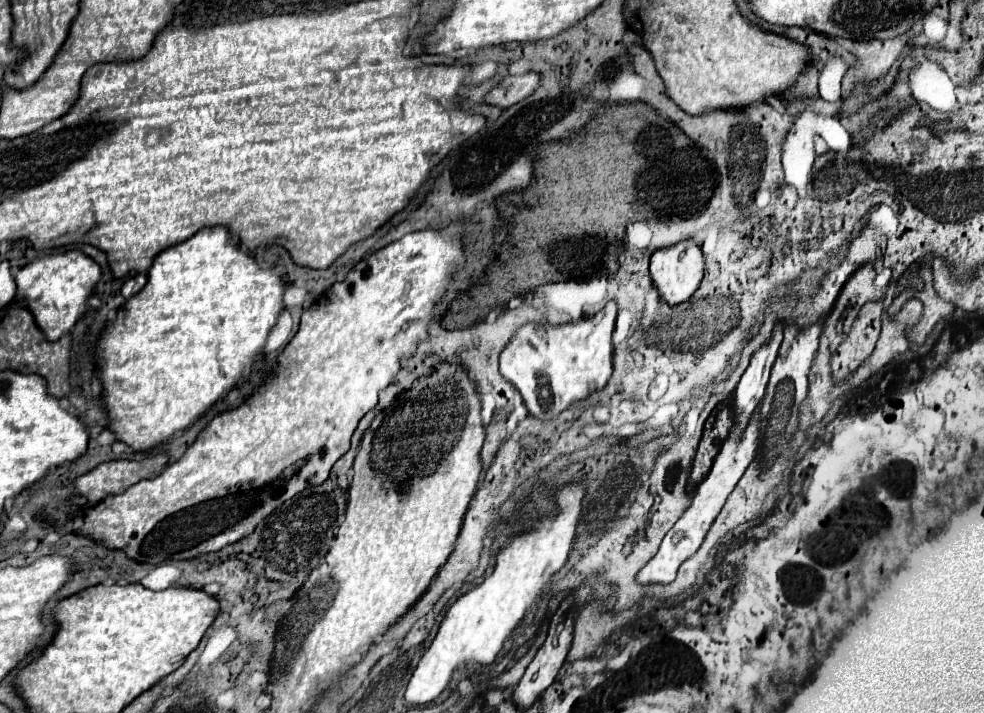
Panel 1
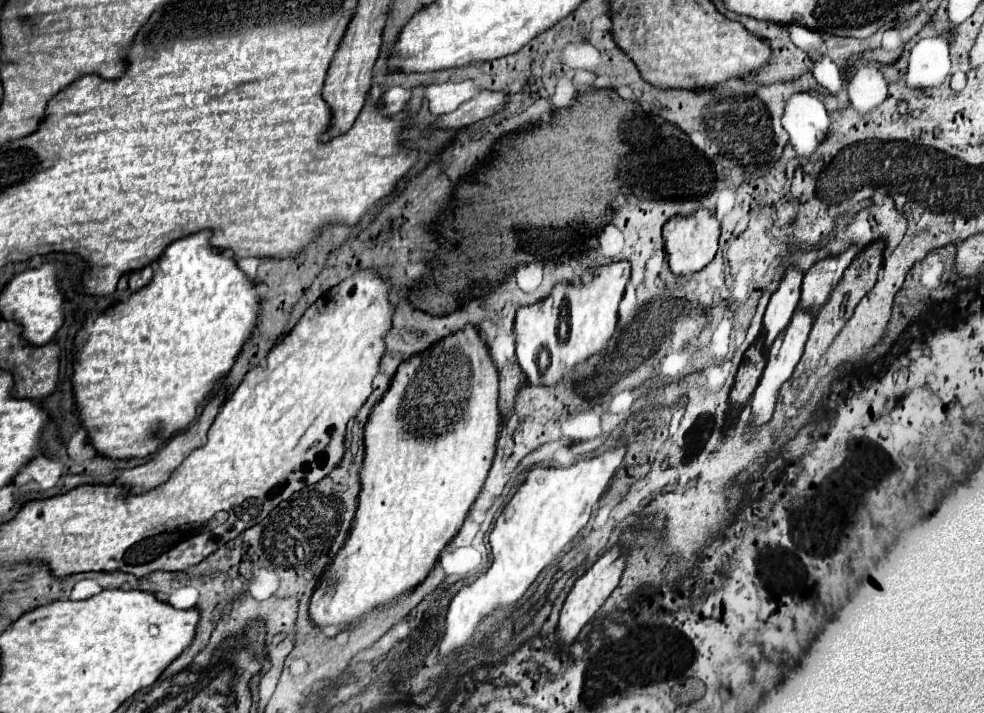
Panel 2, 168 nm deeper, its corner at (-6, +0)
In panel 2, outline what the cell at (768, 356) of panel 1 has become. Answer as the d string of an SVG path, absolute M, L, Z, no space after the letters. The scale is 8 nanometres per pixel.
M789 270L785 274L785 278L781 280L779 290L769 300L769 306L767 306L765 318L763 318L765 354L769 352L775 338L787 328L787 324L791 322L791 316L797 310L799 294L801 294L801 280L803 280L803 274L799 270Z

